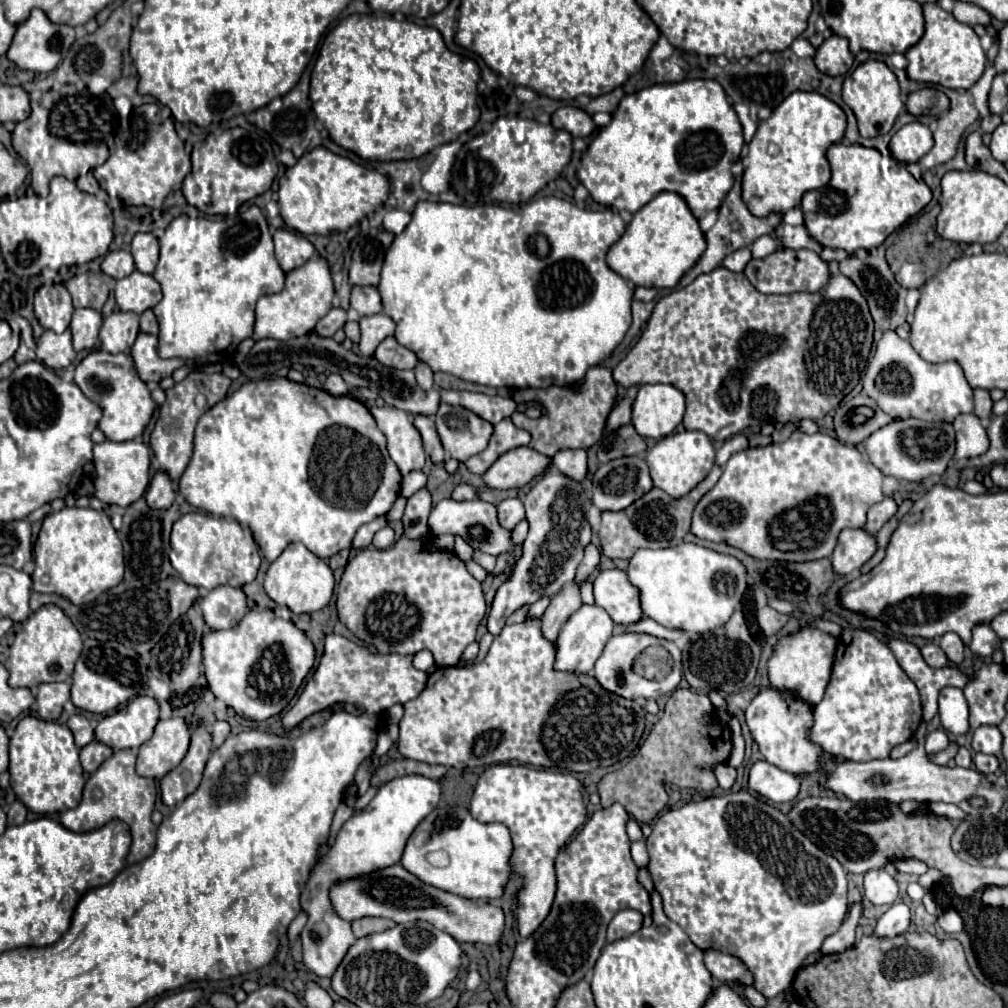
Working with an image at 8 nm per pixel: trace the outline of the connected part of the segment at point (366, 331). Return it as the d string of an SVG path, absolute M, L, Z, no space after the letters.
M384 313L362 317L358 323L362 329L362 339L360 339L362 355L372 355L384 337L394 335L394 327L396 327L396 323Z

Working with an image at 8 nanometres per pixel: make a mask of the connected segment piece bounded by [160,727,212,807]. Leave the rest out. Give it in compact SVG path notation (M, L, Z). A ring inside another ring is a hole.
M206 727L192 729L192 741L186 757L176 769L172 769L160 781L160 797L164 805L174 807L174 803L180 803L184 797L196 791L202 779L204 765L210 757L210 747L212 747L210 731Z

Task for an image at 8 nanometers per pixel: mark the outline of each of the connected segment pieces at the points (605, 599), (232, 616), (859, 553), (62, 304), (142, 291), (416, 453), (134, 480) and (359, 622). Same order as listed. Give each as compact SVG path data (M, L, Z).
M620 569L600 571L594 579L594 601L602 607L614 623L628 627L642 617L640 597L636 587L628 583L628 577Z
M216 587L200 599L204 621L210 629L232 629L248 613L246 595L236 587Z
M844 529L830 557L832 569L840 577L850 577L874 555L874 551L876 551L874 535L868 535L864 529Z
M44 285L34 299L34 313L44 329L62 333L70 325L72 299L64 285Z
M134 271L132 275L118 279L114 295L120 311L132 311L138 315L146 309L156 307L156 303L162 299L162 291L156 279L140 271Z
M390 405L374 407L372 415L380 431L388 439L388 453L398 465L402 475L408 475L414 469L422 469L426 453L418 429L412 425L412 419L406 411L392 409Z
M106 439L104 443L94 445L94 467L94 497L108 505L128 507L146 493L146 487L150 483L150 447L142 441L116 443Z
M400 537L388 549L358 551L340 579L336 609L352 635L376 653L414 655L428 649L438 667L450 667L476 639L476 627L486 615L486 601L480 581L466 571L454 553L422 551L424 541L412 543Z

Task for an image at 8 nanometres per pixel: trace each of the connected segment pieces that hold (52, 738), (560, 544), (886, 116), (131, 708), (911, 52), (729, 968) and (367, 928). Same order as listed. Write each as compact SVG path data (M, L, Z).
M24 717L12 735L10 745L10 779L16 797L34 813L60 813L74 809L82 799L84 771L78 759L72 731L66 725Z
M558 473L542 475L540 481L530 489L530 493L524 497L526 519L530 525L528 537L522 545L522 555L516 561L516 567L496 591L488 615L488 631L492 635L498 635L506 625L506 617L520 607L532 605L542 597L552 599L564 585L574 581L576 569L584 557L584 549L590 543L590 525L586 521L586 511L590 505L592 503L582 491L582 485Z
M876 59L858 65L854 73L844 79L842 99L854 111L862 137L876 137L888 133L898 113L904 109L904 103L900 101L900 87L896 75L886 67L886 63Z
M138 695L126 707L98 723L96 739L112 749L136 749L152 737L158 719L158 701L148 695Z
M924 3L926 31L922 39L906 51L908 67L906 75L918 83L942 85L948 89L970 89L986 69L986 53L980 45L980 37L970 25L964 25L946 13L938 3Z
M706 951L704 953L706 969L722 983L740 981L746 985L752 985L752 975L748 975L748 969L744 963L740 963L736 957L720 953L720 951Z
M362 917L352 921L352 931L354 937L366 937L378 931L386 931L392 929L396 923L392 923L392 919L382 919L382 917Z

